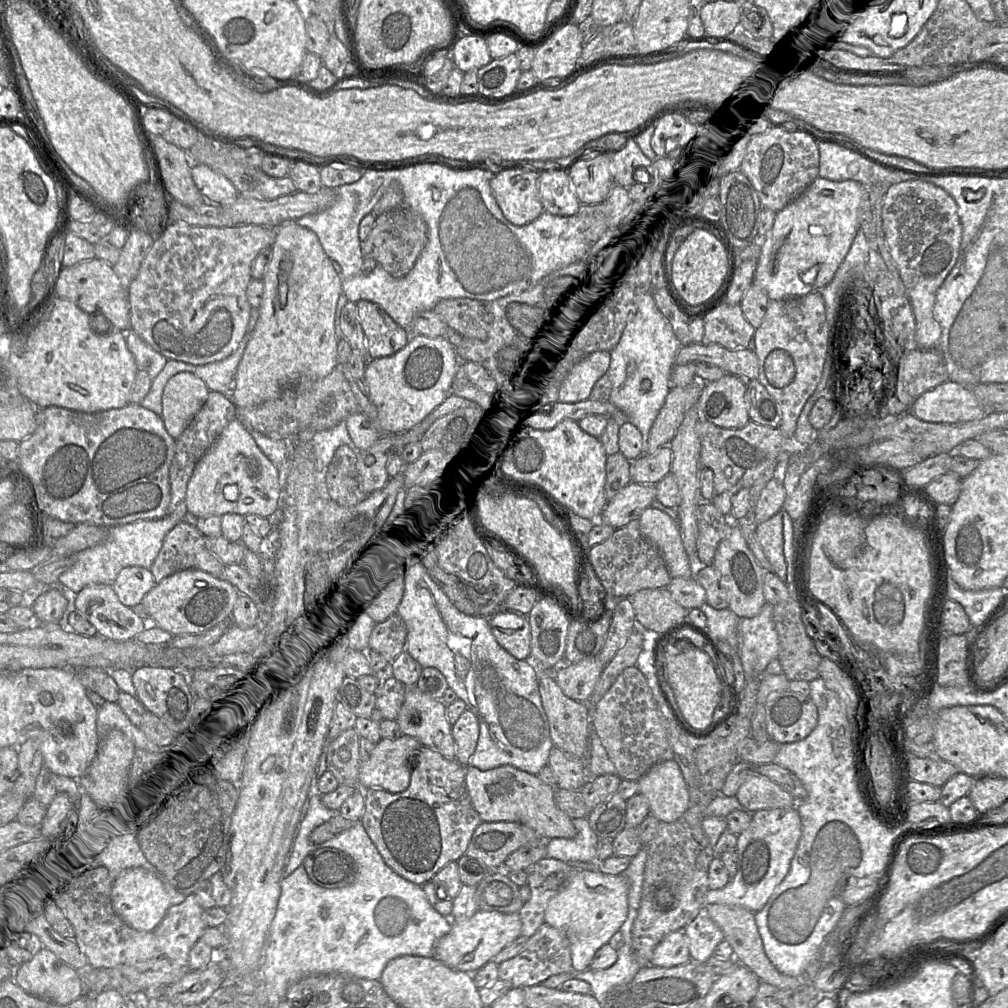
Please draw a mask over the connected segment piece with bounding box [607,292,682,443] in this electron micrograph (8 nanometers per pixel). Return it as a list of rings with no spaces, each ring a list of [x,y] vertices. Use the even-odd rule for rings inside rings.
[[[647,292],[636,314],[625,326],[619,342],[610,351],[607,375],[612,391],[609,401],[623,412],[627,421],[640,430],[644,443],[671,390],[670,375],[681,347],[670,323],[657,308],[653,294]]]

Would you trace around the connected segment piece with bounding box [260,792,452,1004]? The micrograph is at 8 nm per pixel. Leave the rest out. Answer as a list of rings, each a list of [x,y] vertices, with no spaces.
[[[315,792],[309,798],[306,814],[297,827],[298,833],[293,846],[296,852],[298,847],[310,848],[311,852],[324,847],[346,852],[357,865],[357,878],[346,887],[324,888],[311,881],[303,865],[282,878],[277,909],[266,936],[264,958],[260,966],[266,990],[271,994],[270,1004],[278,1004],[279,999],[286,999],[288,987],[308,975],[346,972],[365,979],[380,980],[386,964],[393,958],[402,955],[433,957],[435,943],[452,927],[449,917],[444,917],[431,907],[420,885],[402,878],[384,862],[360,822],[330,840],[320,844],[311,842],[311,832],[338,814],[338,811],[331,810],[322,803],[321,796],[319,792]]]

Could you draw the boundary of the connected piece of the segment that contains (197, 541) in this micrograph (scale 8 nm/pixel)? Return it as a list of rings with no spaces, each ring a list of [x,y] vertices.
[[[184,521],[175,525],[165,536],[162,547],[149,568],[156,583],[186,569],[205,571],[212,576],[221,574],[224,564],[205,545],[205,536],[194,525]]]

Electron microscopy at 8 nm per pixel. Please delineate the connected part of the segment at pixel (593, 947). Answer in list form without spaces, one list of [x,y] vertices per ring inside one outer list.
[[[574,869],[561,891],[548,903],[544,920],[562,931],[570,945],[574,972],[590,968],[594,954],[620,929],[628,916],[628,882],[622,874]]]

